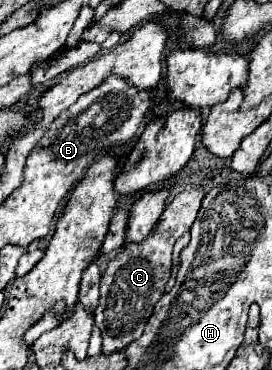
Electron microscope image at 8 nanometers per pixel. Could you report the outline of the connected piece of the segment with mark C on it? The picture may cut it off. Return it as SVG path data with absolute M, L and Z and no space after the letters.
M186 185L164 209L160 221L154 225L152 233L144 241L122 247L108 261L100 283L100 303L94 311L94 321L102 331L104 353L114 353L118 349L124 349L128 343L136 341L142 335L154 305L164 295L164 285L172 269L172 247L176 239L182 237L194 223L202 197L204 197L204 189L200 185Z

